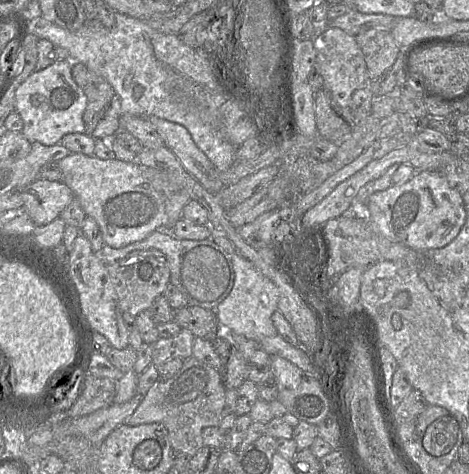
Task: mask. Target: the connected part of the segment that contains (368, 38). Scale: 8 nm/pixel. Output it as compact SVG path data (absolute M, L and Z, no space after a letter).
M369 29L354 37L364 55L369 81L391 69L401 53L391 31Z

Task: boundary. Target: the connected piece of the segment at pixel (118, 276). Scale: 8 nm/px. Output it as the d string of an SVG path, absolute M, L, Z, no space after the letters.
M156 249L133 251L125 258L113 264L107 264L107 270L122 312L128 312L134 317L148 310L155 299L163 295L170 283L167 259L162 252Z

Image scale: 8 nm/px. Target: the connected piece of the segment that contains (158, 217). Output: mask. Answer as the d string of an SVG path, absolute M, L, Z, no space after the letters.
M71 153L58 163L63 172L63 182L80 201L86 215L98 223L104 244L119 249L164 229L163 196L143 177L137 160L102 160L82 153Z

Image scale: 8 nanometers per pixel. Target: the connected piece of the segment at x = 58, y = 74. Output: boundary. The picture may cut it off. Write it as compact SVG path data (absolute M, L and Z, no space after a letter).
M70 59L56 61L44 70L33 72L17 88L15 111L23 120L22 134L30 143L39 142L45 146L53 146L60 143L66 134L86 133L83 114L87 107L87 97L72 78L72 63Z

